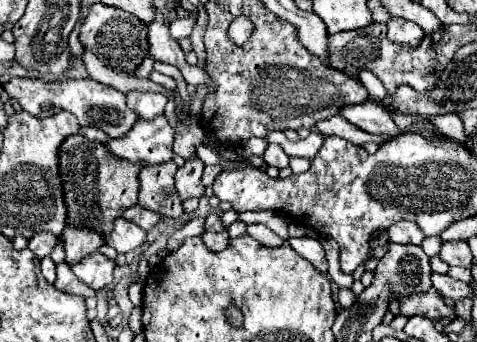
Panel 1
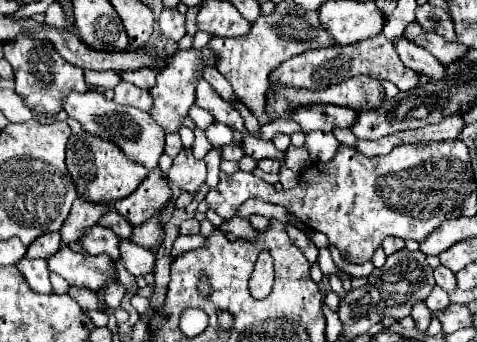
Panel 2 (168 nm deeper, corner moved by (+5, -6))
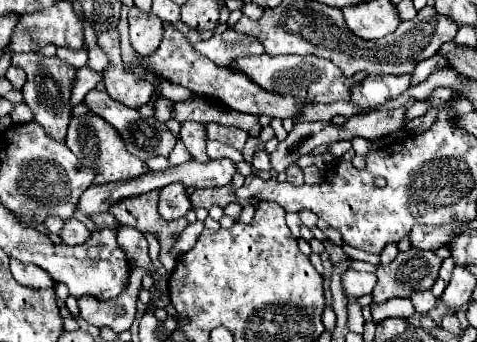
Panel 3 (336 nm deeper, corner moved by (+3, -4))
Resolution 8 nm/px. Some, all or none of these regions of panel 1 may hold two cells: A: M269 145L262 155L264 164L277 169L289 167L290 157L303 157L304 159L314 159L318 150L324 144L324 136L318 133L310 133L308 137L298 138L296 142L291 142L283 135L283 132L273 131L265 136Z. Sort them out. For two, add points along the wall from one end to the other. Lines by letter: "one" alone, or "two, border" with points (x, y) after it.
A: two, border (269, 144), (271, 142), (278, 143), (288, 158)

